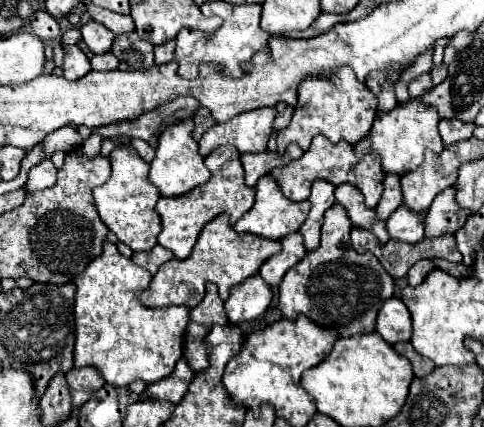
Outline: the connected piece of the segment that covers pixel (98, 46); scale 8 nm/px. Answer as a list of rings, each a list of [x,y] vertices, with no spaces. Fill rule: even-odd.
[[[86,23],[80,27],[82,31],[82,37],[84,37],[84,43],[88,45],[88,49],[96,55],[102,55],[106,51],[110,51],[110,45],[114,41],[114,33],[112,31],[106,31],[106,27],[102,27],[100,23]]]

